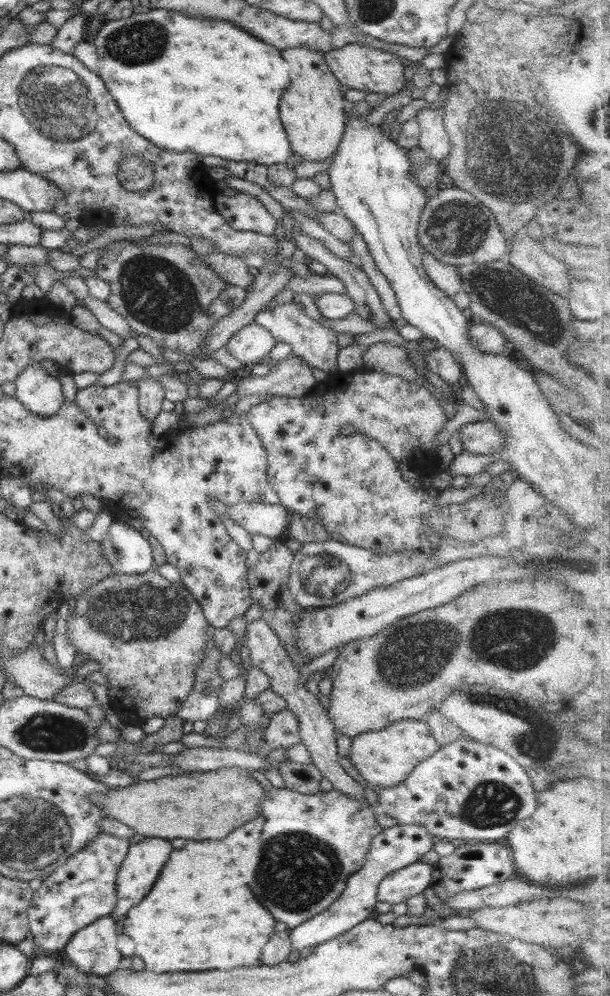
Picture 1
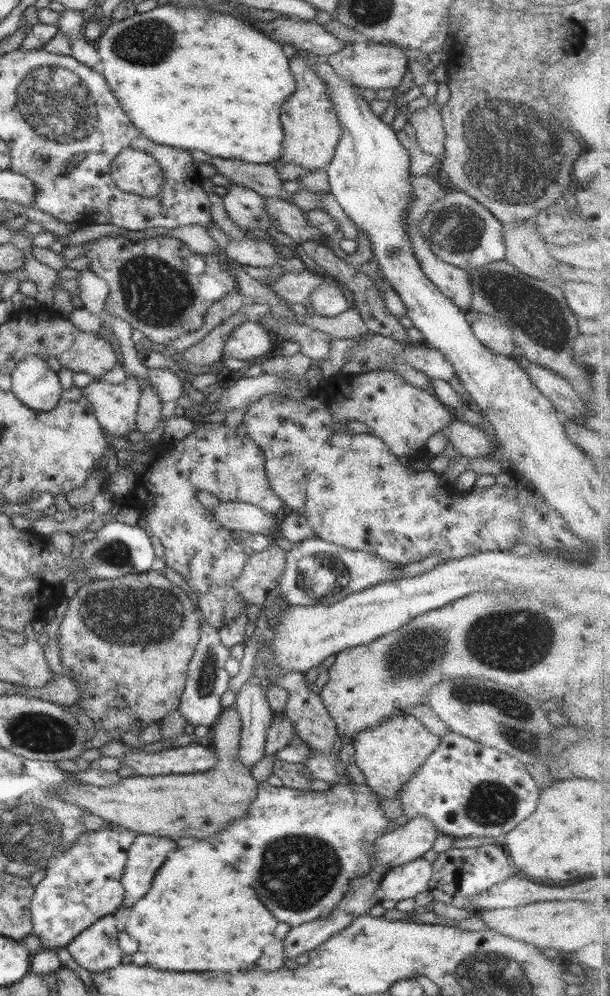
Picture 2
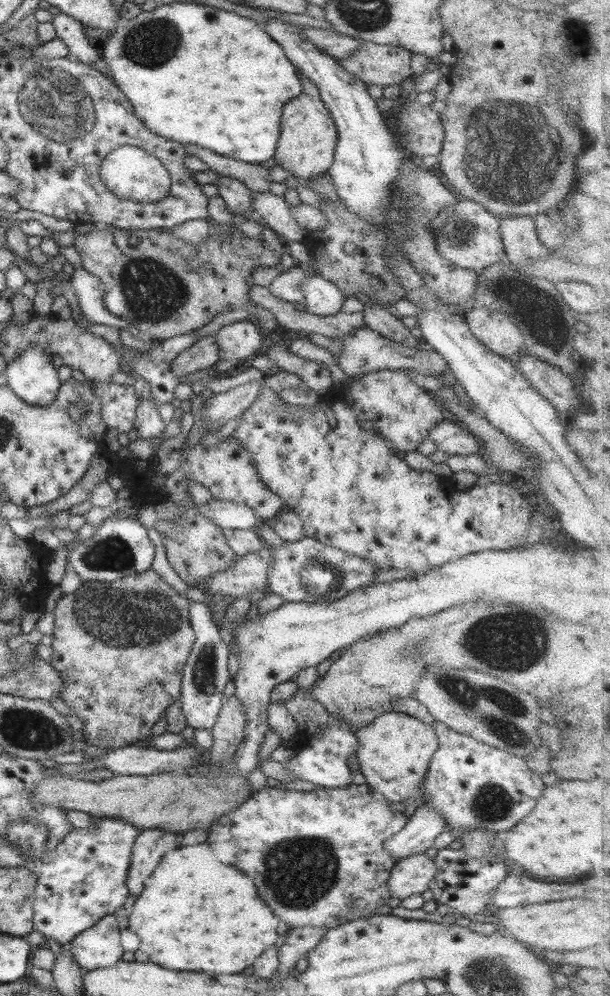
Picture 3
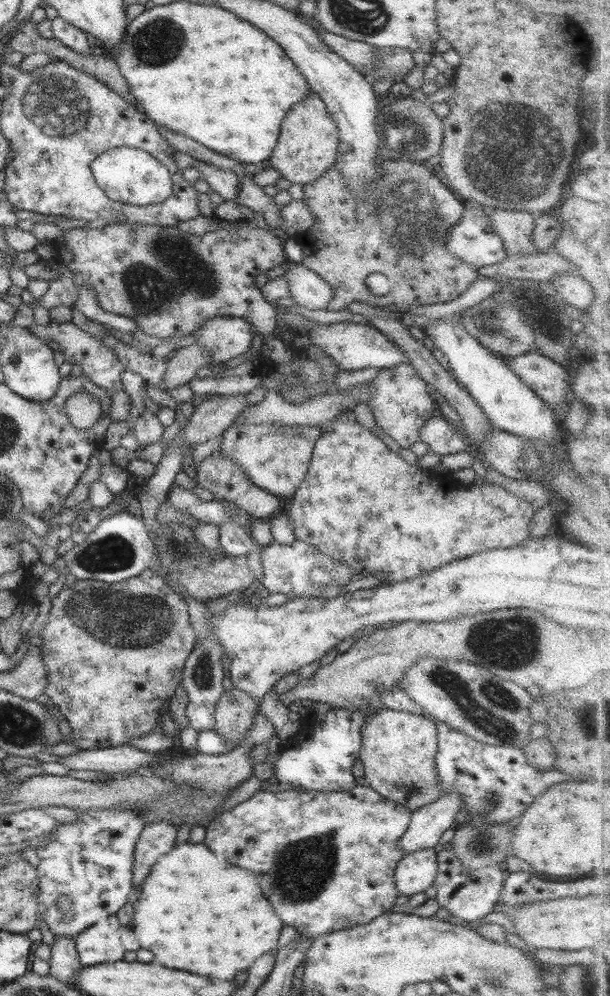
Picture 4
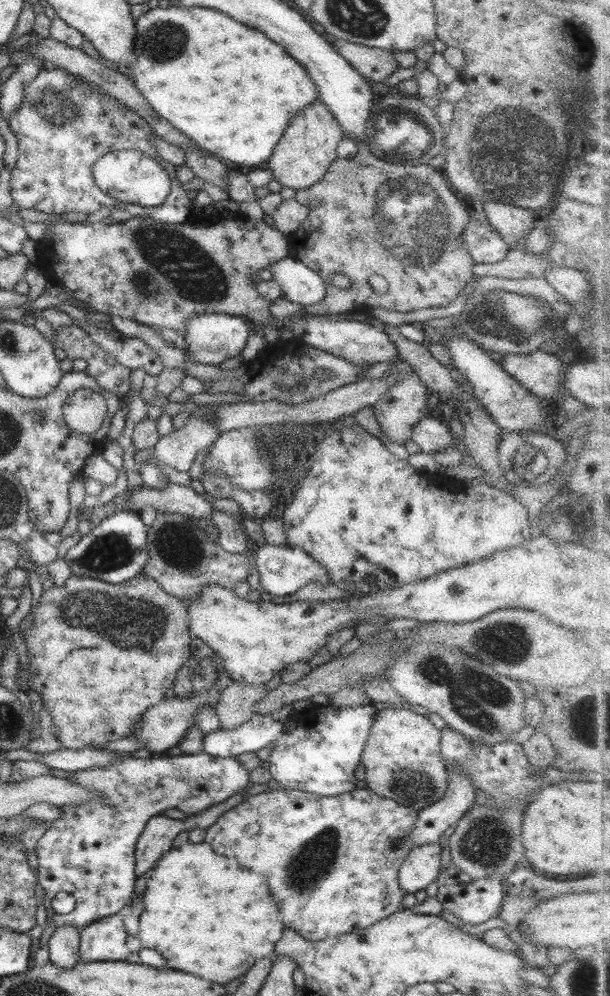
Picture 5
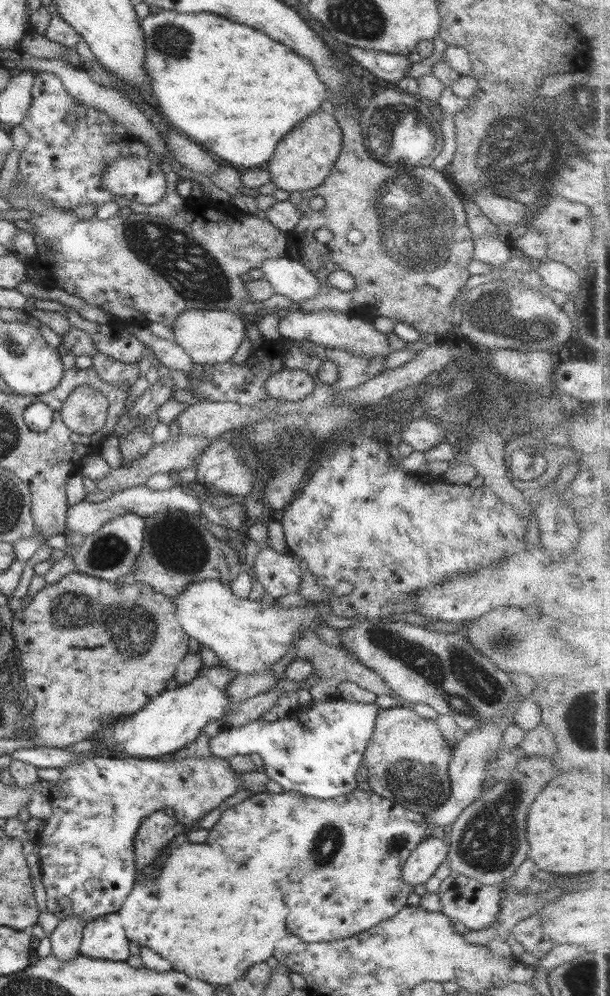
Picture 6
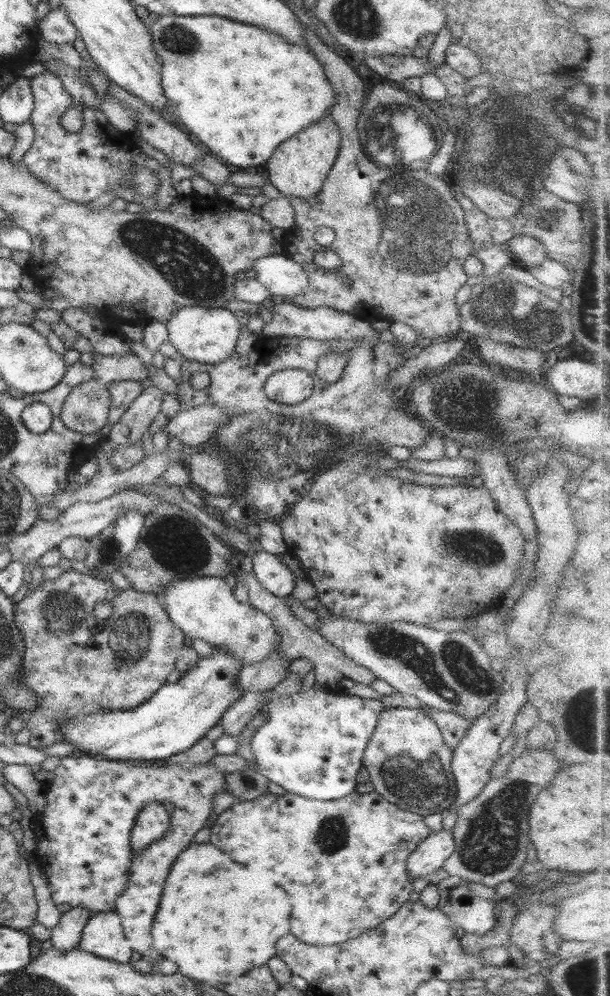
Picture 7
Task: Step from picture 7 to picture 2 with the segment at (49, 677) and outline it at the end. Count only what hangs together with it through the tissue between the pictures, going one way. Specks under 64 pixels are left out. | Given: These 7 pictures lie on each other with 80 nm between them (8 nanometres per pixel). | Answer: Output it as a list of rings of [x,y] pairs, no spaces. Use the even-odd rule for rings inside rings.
[[[150,569],[145,573],[126,574],[114,580],[92,580],[89,583],[81,583],[73,597],[68,598],[68,606],[61,620],[58,631],[58,647],[60,648],[60,664],[70,671],[71,680],[78,685],[79,699],[76,706],[80,706],[83,712],[92,718],[94,723],[93,731],[104,730],[114,740],[120,741],[124,732],[132,732],[138,735],[146,726],[160,722],[165,714],[179,708],[179,702],[184,690],[187,677],[187,668],[194,656],[196,644],[199,641],[199,614],[198,608],[186,592],[168,580],[166,575],[157,573]]]

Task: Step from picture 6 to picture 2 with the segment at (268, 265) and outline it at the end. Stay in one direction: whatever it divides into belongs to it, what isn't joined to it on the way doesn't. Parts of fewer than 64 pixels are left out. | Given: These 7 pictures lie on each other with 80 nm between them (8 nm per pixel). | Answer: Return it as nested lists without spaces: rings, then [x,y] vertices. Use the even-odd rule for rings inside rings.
[[[329,280],[311,290],[309,302],[314,314],[323,317],[338,316],[349,309],[348,300],[342,295],[342,290]]]

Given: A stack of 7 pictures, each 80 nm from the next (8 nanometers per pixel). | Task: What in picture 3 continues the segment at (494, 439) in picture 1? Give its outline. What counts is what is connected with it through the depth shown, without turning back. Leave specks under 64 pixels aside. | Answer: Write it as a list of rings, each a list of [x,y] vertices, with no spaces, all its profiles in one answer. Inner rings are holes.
[[[444,420],[433,426],[428,438],[436,443],[438,451],[444,451],[449,456],[482,454],[483,443],[476,436],[462,430],[456,421]]]

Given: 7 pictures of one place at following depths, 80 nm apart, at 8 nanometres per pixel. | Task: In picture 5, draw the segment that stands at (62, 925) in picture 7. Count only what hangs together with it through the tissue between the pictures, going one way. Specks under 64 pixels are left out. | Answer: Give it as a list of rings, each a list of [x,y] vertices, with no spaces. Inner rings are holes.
[[[72,926],[58,927],[49,939],[49,960],[57,967],[69,969],[81,962],[79,946],[81,929]]]

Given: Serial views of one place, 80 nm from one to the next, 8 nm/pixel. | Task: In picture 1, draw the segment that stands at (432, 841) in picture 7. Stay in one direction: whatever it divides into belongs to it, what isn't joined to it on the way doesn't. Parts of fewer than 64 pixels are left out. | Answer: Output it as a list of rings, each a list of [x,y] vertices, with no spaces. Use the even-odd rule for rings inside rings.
[[[414,862],[385,877],[379,885],[376,898],[380,902],[401,904],[408,898],[421,894],[432,883],[434,865]]]

